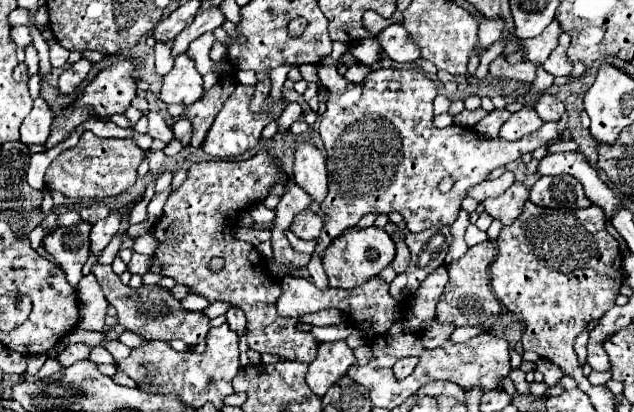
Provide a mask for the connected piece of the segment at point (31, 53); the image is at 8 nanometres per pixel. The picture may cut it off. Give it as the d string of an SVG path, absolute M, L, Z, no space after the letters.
M34 46L26 48L26 66L28 67L28 76L34 76L38 72L38 54L36 54Z

